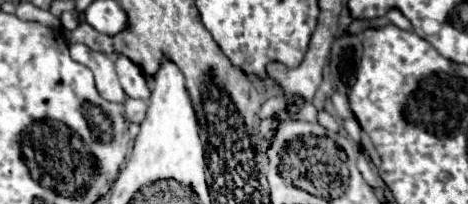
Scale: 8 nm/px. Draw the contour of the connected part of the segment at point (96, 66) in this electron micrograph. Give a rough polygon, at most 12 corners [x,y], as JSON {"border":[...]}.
{"border":[[81,43],[71,45],[73,61],[93,71],[103,99],[123,103],[115,63]]}

